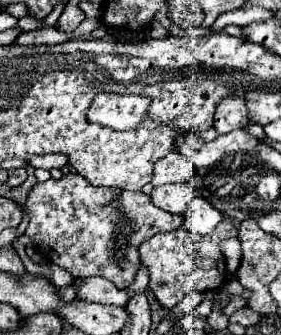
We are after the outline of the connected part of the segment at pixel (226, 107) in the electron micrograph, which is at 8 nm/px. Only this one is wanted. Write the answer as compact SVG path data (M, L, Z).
M229 96L229 98L219 102L219 106L215 110L215 124L213 124L213 128L219 134L227 134L227 132L233 132L237 128L243 128L245 132L249 132L255 138L265 138L265 130L261 126L249 124L245 100L239 98L239 96Z

